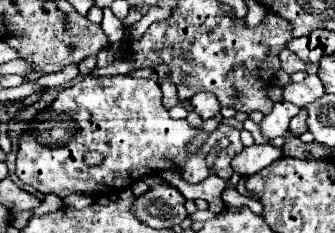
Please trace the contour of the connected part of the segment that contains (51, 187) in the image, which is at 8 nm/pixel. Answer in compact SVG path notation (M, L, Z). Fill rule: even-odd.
M85 75L79 83L63 89L57 99L53 101L51 107L47 107L43 113L37 115L37 119L29 125L29 131L21 135L21 145L19 145L19 153L17 153L17 177L35 187L39 193L47 195L53 193L61 199L65 199L71 193L85 193L95 197L99 195L111 195L111 193L119 193L121 189L131 187L135 181L143 179L145 175L163 171L163 169L173 169L179 171L183 175L185 181L189 183L201 183L203 179L207 179L211 175L211 169L205 161L207 153L211 149L215 149L219 145L219 141L223 137L229 137L229 147L221 151L221 163L215 163L215 173L229 181L229 177L233 175L231 169L231 159L241 153L243 143L239 139L239 131L235 127L229 125L219 125L217 131L213 131L207 137L207 143L201 147L201 151L197 151L195 155L191 155L187 151L187 141L191 137L195 137L197 133L201 133L201 129L193 129L187 121L173 121L169 117L169 111L163 107L161 103L161 89L155 81L151 79L135 79L135 77L127 77L127 75L117 75L117 77L93 77L93 75ZM87 151L99 151L105 155L105 161L99 167L87 167L85 163L85 153Z

